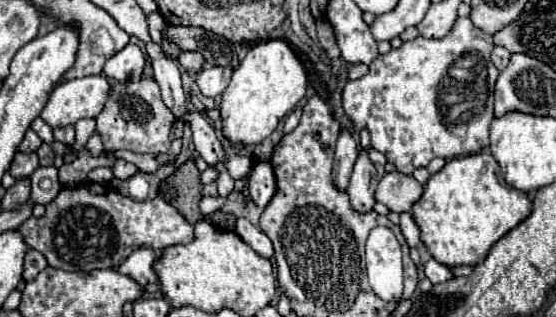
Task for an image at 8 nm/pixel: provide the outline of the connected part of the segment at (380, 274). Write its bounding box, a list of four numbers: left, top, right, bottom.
[366,227,402,301]

